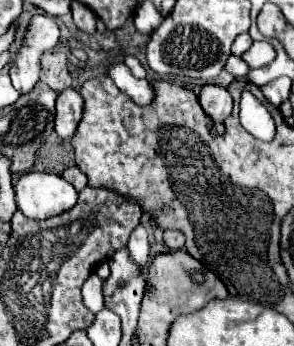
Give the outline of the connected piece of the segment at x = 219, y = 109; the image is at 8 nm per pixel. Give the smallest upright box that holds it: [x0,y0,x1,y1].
[198,83,232,135]

